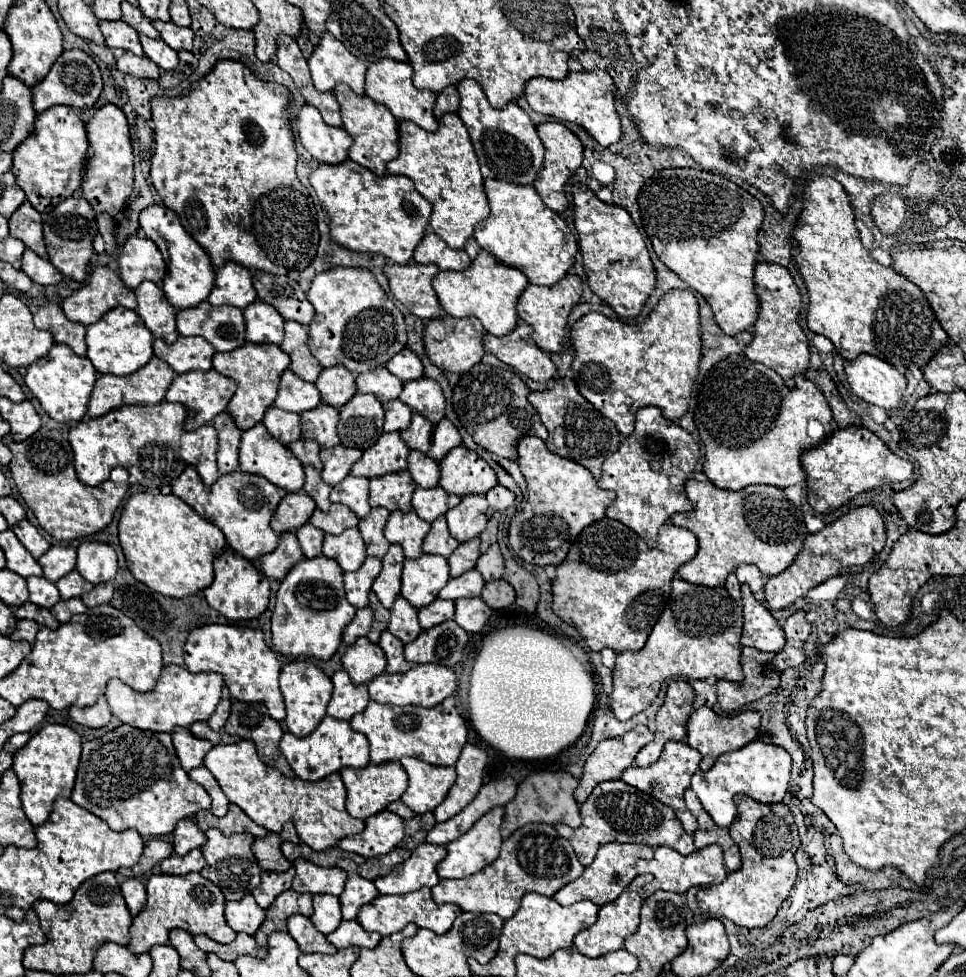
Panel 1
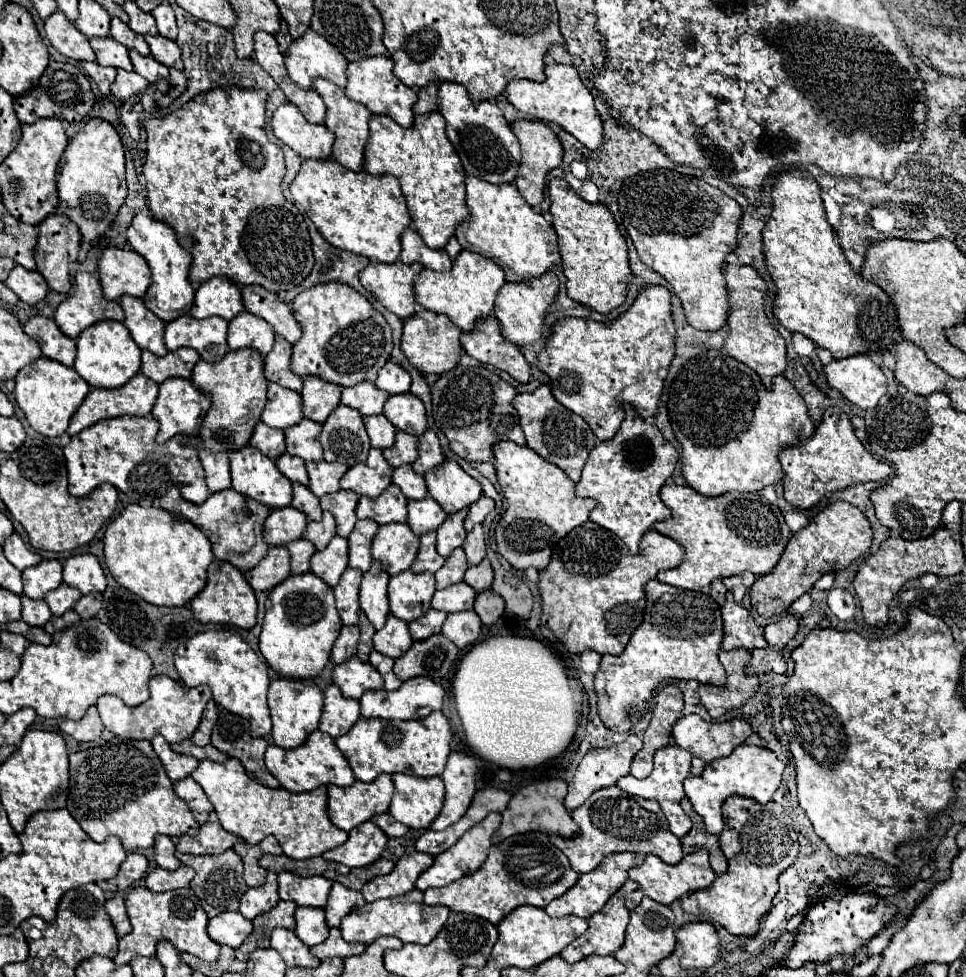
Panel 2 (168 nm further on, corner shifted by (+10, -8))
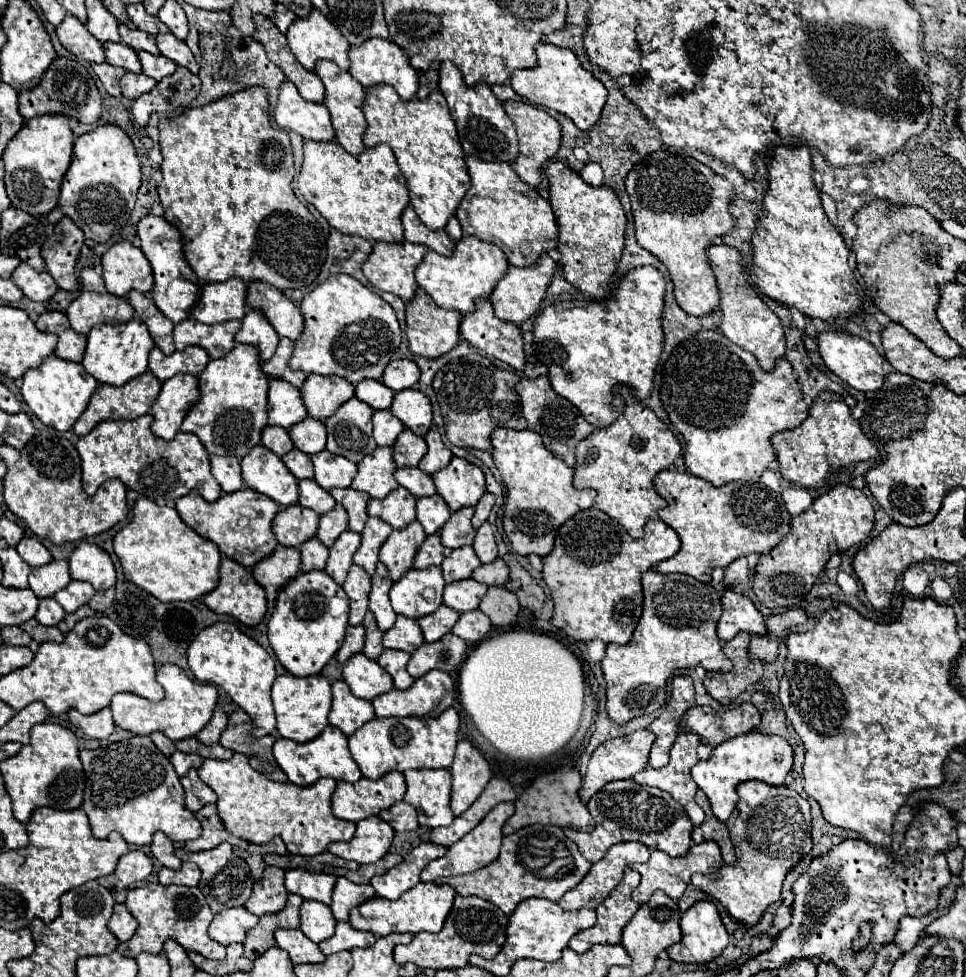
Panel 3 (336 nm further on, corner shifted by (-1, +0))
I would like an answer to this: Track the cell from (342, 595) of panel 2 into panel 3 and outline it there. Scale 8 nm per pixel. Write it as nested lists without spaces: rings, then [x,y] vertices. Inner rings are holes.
[[[352,565],[342,589],[350,599],[350,625],[360,625],[368,611],[370,575],[360,565]]]

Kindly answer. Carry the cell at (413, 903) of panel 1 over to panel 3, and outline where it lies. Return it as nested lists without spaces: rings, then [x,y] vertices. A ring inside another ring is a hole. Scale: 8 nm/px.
[[[418,883],[410,891],[406,891],[400,899],[380,899],[372,897],[370,901],[354,907],[350,911],[350,925],[358,931],[370,931],[376,937],[386,937],[390,933],[438,933],[446,921],[446,915],[452,909],[456,891],[450,885],[436,885],[436,883]]]

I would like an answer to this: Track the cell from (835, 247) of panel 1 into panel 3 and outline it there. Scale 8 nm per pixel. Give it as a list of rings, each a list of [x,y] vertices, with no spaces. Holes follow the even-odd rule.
[[[808,147],[774,149],[774,157],[770,159],[770,189],[752,237],[754,263],[748,271],[752,283],[770,299],[796,307],[810,319],[830,323],[858,315],[864,299],[848,265],[850,249],[844,245],[840,231],[828,221],[812,173]]]

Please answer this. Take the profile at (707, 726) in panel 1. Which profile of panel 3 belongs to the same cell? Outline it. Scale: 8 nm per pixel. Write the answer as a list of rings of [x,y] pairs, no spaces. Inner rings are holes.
[[[742,703],[740,707],[728,711],[714,711],[708,705],[696,705],[688,709],[684,717],[686,729],[700,735],[700,739],[712,749],[736,735],[750,733],[760,725],[760,713],[752,703]]]

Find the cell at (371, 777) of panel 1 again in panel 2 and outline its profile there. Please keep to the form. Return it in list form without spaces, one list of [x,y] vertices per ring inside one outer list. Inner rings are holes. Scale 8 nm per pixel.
[[[379,775],[377,779],[363,783],[355,781],[351,787],[327,787],[329,819],[343,831],[365,823],[373,815],[381,815],[389,809],[393,797],[391,775]]]

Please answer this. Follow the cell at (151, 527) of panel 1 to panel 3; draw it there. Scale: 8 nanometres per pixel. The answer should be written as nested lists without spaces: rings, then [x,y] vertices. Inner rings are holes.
[[[142,497],[132,509],[132,519],[114,537],[114,551],[128,581],[146,589],[160,601],[194,601],[218,585],[220,549],[194,533],[172,507],[160,507]]]

